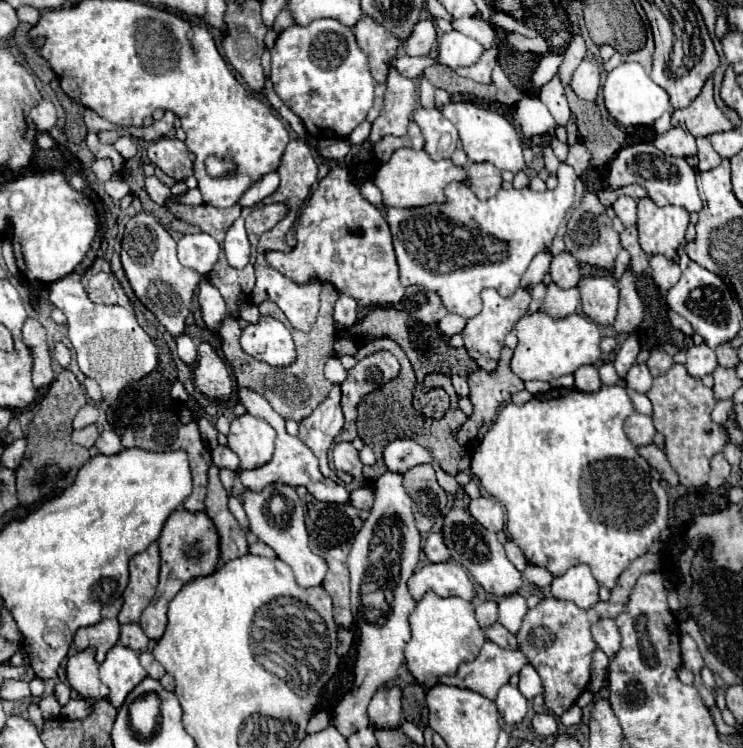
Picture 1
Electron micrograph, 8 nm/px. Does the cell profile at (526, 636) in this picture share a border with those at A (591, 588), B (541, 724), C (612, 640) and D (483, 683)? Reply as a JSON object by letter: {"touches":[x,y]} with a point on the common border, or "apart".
{"A":{"touches":[574,603]},"B":{"touches":[553,714]},"C":{"touches":[591,633]},"D":{"touches":[523,654]}}

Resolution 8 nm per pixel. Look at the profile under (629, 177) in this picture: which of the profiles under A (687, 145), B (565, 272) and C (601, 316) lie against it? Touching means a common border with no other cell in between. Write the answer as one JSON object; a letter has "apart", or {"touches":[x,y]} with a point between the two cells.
{"A":{"touches":[665,153]},"B":"apart","C":"apart"}

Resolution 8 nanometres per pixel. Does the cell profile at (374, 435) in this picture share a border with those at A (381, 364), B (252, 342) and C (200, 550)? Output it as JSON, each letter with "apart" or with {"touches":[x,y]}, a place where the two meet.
{"A":{"touches":[361,402]},"B":"apart","C":"apart"}

